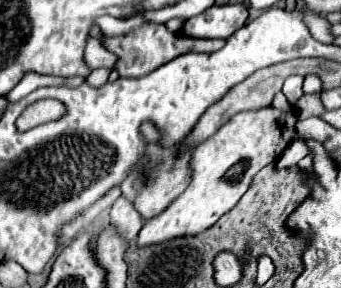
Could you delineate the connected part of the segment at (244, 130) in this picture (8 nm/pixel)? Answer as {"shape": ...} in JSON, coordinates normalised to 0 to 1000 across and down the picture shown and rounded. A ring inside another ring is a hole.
{"shape":[[[777,368],[760,382],[724,382],[689,396],[642,458],[595,486],[566,528],[560,590],[566,618],[543,667],[507,694],[507,708],[425,771],[402,847],[466,847],[484,833],[507,833],[519,819],[572,819],[607,792],[619,792],[654,743],[689,722],[701,688],[724,667],[742,611],[783,569],[806,563],[824,528],[865,486],[865,382],[812,382],[801,368]]]}

